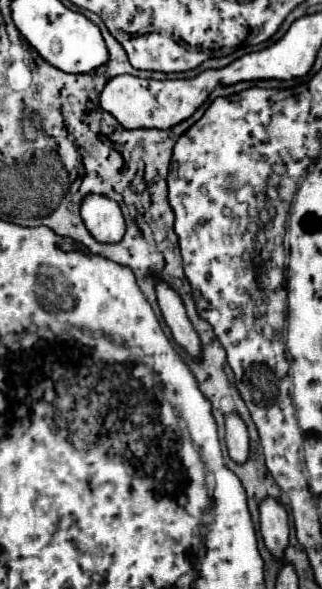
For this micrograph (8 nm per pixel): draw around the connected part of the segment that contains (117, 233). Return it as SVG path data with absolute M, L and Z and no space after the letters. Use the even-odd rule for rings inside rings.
M86 195L80 205L82 221L94 239L102 243L116 243L124 237L126 225L120 211L120 205L106 195Z

